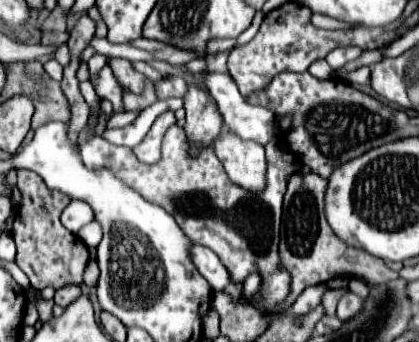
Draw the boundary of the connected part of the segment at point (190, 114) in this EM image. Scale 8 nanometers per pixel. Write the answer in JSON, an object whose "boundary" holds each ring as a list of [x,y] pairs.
{"boundary":[[[189,84],[183,102],[185,102],[183,108],[187,110],[185,132],[189,140],[211,144],[213,138],[221,134],[221,126],[223,126],[223,118],[221,112],[217,110],[217,104],[211,100],[209,92],[193,84]]]}

